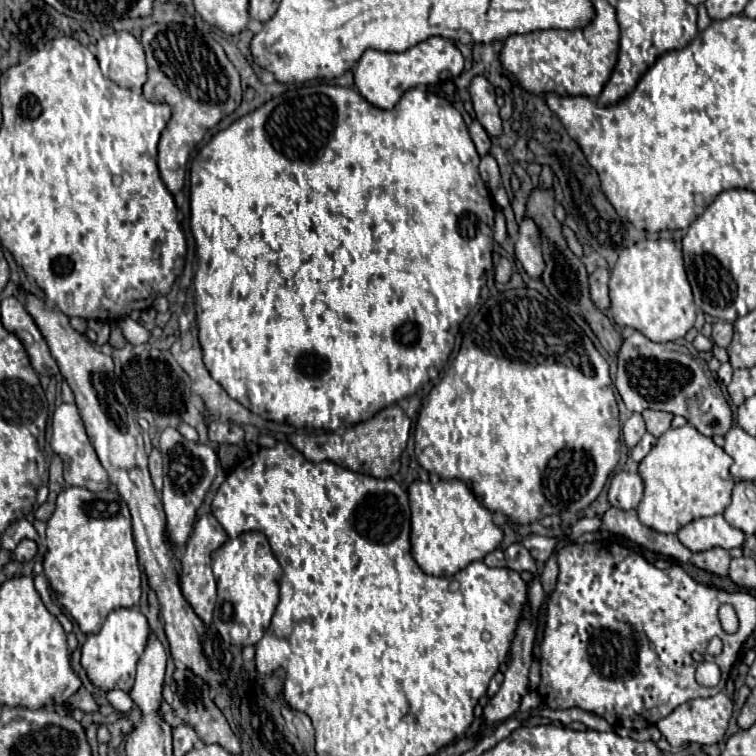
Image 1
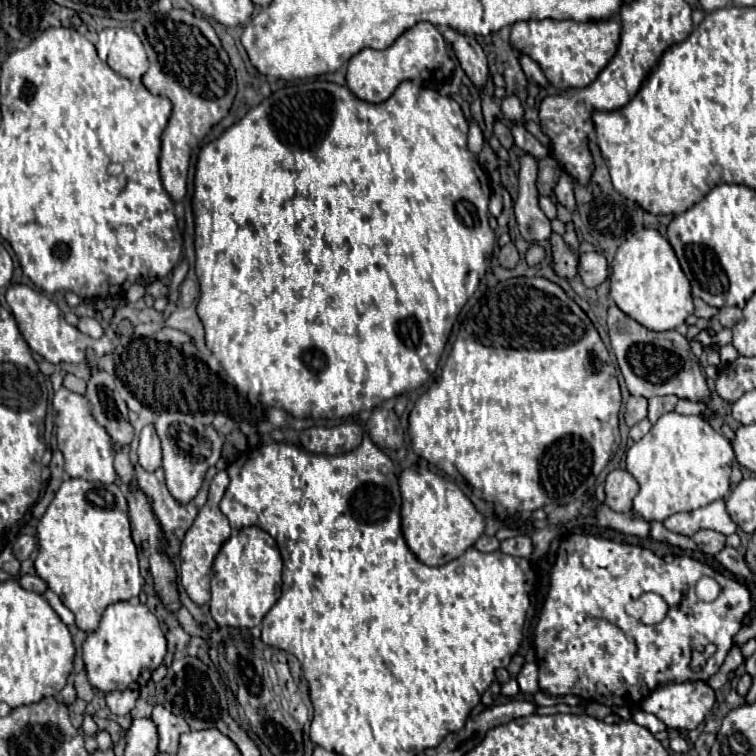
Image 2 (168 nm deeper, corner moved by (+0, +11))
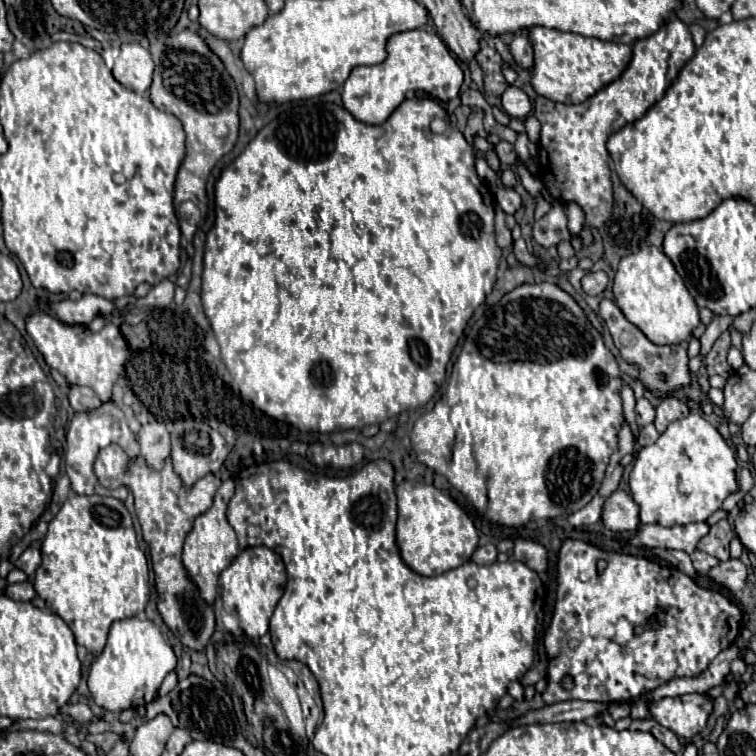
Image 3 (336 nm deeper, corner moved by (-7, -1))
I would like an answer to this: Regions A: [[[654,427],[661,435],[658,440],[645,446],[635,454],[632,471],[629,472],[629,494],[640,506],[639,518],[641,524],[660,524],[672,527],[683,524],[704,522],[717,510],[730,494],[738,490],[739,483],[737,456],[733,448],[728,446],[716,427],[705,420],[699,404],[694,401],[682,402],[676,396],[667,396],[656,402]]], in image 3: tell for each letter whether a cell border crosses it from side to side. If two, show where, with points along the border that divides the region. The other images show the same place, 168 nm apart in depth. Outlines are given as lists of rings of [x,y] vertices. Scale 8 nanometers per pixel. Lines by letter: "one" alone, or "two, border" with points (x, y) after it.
A: two, border (684, 402), (689, 412), (685, 416), (671, 422), (661, 433)

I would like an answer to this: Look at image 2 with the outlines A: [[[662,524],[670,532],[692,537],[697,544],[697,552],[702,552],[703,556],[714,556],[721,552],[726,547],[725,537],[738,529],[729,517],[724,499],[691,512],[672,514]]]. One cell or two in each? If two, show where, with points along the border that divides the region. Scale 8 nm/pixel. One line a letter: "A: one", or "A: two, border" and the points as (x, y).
A: two, border (726, 536), (714, 529), (702, 528), (692, 537)

